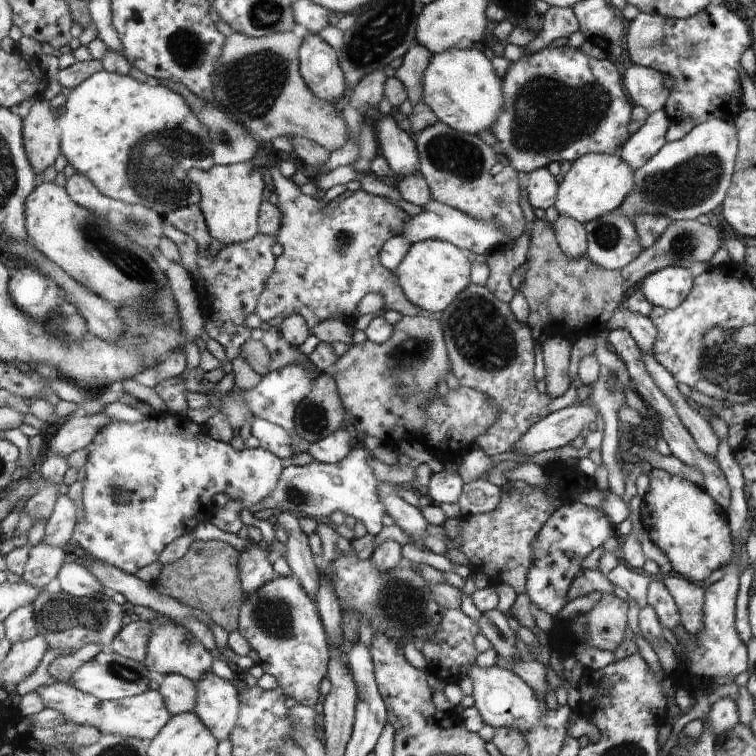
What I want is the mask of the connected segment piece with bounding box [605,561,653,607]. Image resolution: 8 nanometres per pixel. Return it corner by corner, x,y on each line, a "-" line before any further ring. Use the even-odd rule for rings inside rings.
620,561
605,575
614,586
622,588
629,598
632,598
640,607
647,604
648,584
652,582
653,577
649,573
633,569

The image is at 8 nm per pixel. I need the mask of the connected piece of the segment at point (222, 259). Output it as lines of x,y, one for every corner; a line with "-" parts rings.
198,205
174,210
166,220
194,236
198,244
198,268
204,292
199,296
205,320
204,332
226,350
226,358
232,362
238,357
244,342
251,338
250,328
245,324
246,316
255,312
258,298
274,272
276,257
272,254
272,244
275,238
258,234
247,242
224,245
221,250
211,253
209,246
212,239

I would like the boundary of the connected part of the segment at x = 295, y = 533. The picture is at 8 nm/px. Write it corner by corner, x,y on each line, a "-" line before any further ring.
282,512
273,521
282,525
282,528
288,532
284,557
294,576
301,582
302,588
306,588
306,592
310,592
310,598
314,600
320,576
318,576
318,565
314,563
308,545
309,536
302,532
296,515

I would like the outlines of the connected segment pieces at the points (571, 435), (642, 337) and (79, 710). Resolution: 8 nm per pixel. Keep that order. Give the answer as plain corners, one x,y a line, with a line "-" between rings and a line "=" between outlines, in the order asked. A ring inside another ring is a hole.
574,404
546,416
514,444
512,452
533,456
544,450
562,448
579,434
584,426
599,425
598,414
584,404
=
616,309
607,322
605,333
616,328
628,330
642,352
653,354
652,348
654,348
658,328
654,326
654,322
649,317
635,313
630,309
=
55,681
54,684
38,687
36,690
46,707
60,710
66,716
66,724
94,726
103,734
122,734
122,736
141,738
149,742
157,738
173,719
161,691
148,691
141,695
114,701
101,701
98,696
72,686
70,681

